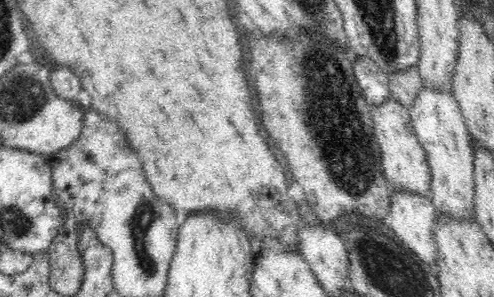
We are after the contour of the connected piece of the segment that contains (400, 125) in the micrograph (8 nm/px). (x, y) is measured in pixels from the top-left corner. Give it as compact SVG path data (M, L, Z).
M392 97L382 105L371 107L371 115L374 123L374 134L381 149L381 163L384 177L391 188L416 192L422 196L430 195L431 173L428 157L425 149L420 145L411 129L409 108L401 105L396 98Z

